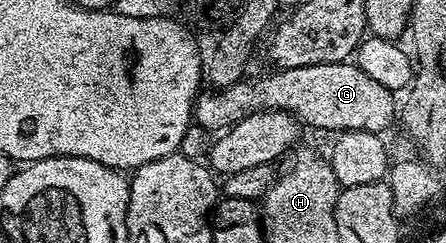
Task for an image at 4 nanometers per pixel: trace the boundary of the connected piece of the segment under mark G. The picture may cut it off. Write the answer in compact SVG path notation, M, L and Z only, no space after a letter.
M353 61L332 64L312 64L304 68L288 68L270 72L267 78L255 82L243 80L217 92L199 93L192 115L206 130L221 132L235 126L241 118L261 110L283 110L297 118L303 127L315 126L318 130L363 130L382 134L385 126L396 118L395 95L384 84L372 80Z

